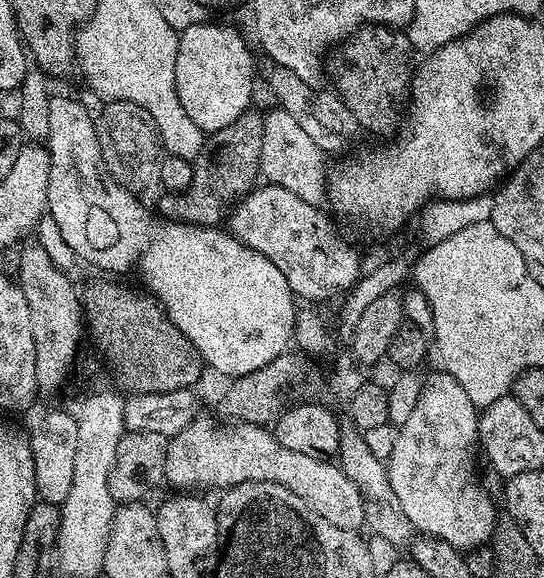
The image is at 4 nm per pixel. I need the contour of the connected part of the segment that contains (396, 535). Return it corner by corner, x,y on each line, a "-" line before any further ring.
348,425
340,433
340,449
338,452
339,466
344,468
350,481
358,485
358,489
364,495
364,517
372,535
386,537
390,545
398,549
404,549
411,544
414,538
414,528
410,517
406,517
402,509
402,501
398,501
394,489
390,485
388,469
383,458
380,459
372,452
372,447
367,443
365,436
355,427

